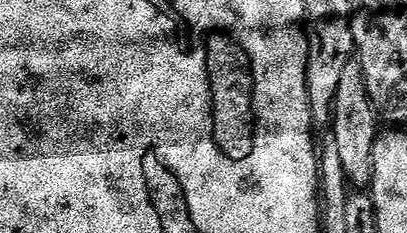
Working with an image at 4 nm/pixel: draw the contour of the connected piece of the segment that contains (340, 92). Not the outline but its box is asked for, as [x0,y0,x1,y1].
[332,60,380,187]

